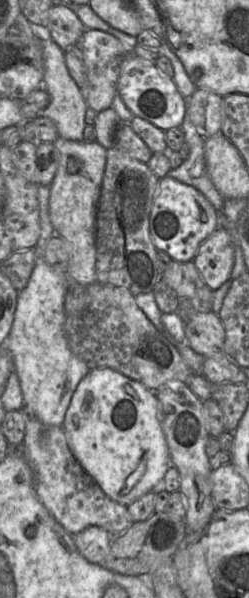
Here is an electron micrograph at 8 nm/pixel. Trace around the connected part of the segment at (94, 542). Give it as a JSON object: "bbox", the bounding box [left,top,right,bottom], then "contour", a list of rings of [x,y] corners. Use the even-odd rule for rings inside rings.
{"bbox":[72,526,113,564],"contour":[[[90,526],[72,534],[79,553],[92,564],[99,564],[108,555],[113,536],[99,526]]]}

